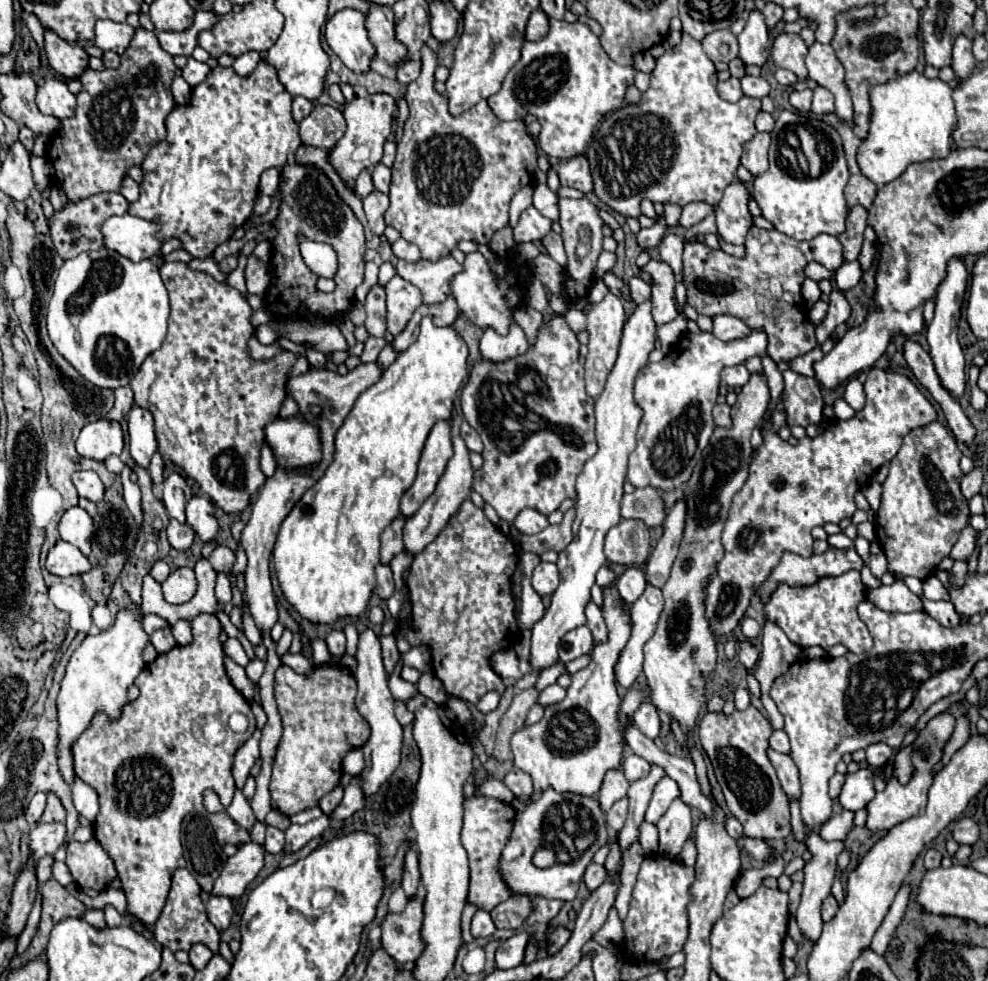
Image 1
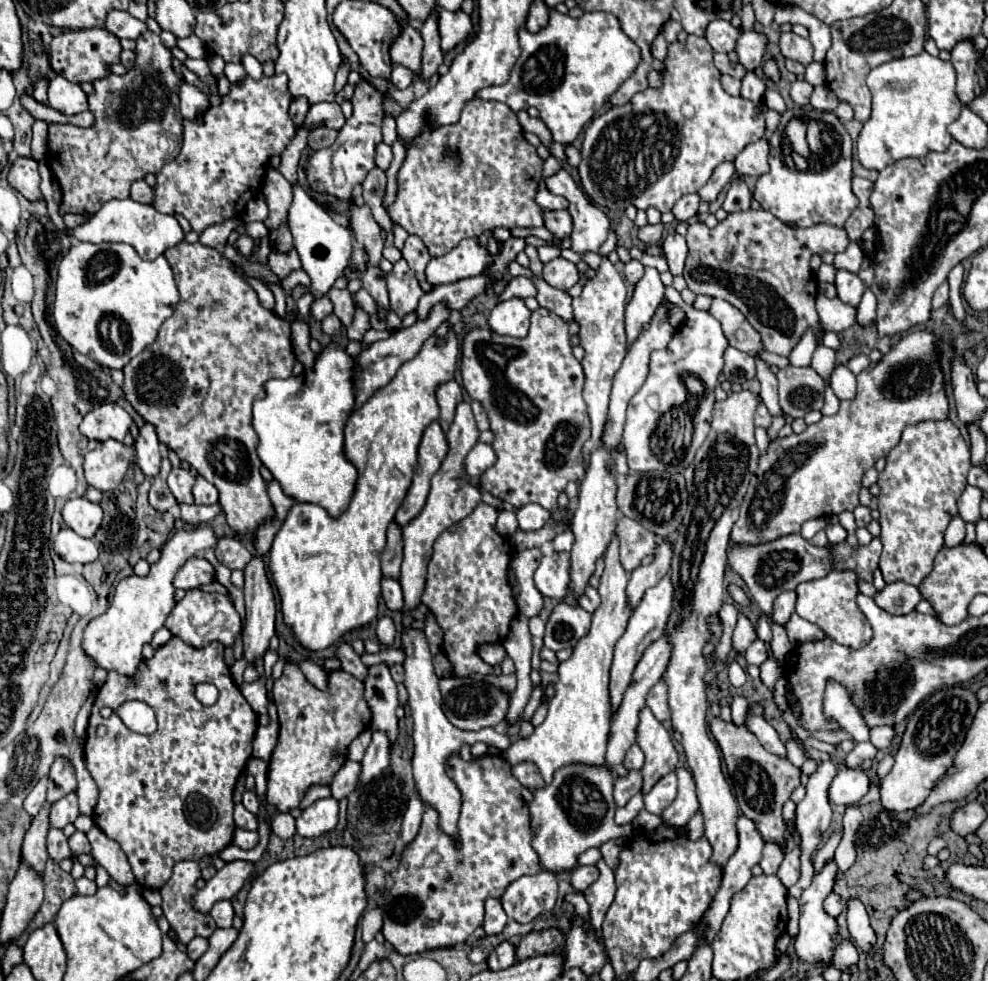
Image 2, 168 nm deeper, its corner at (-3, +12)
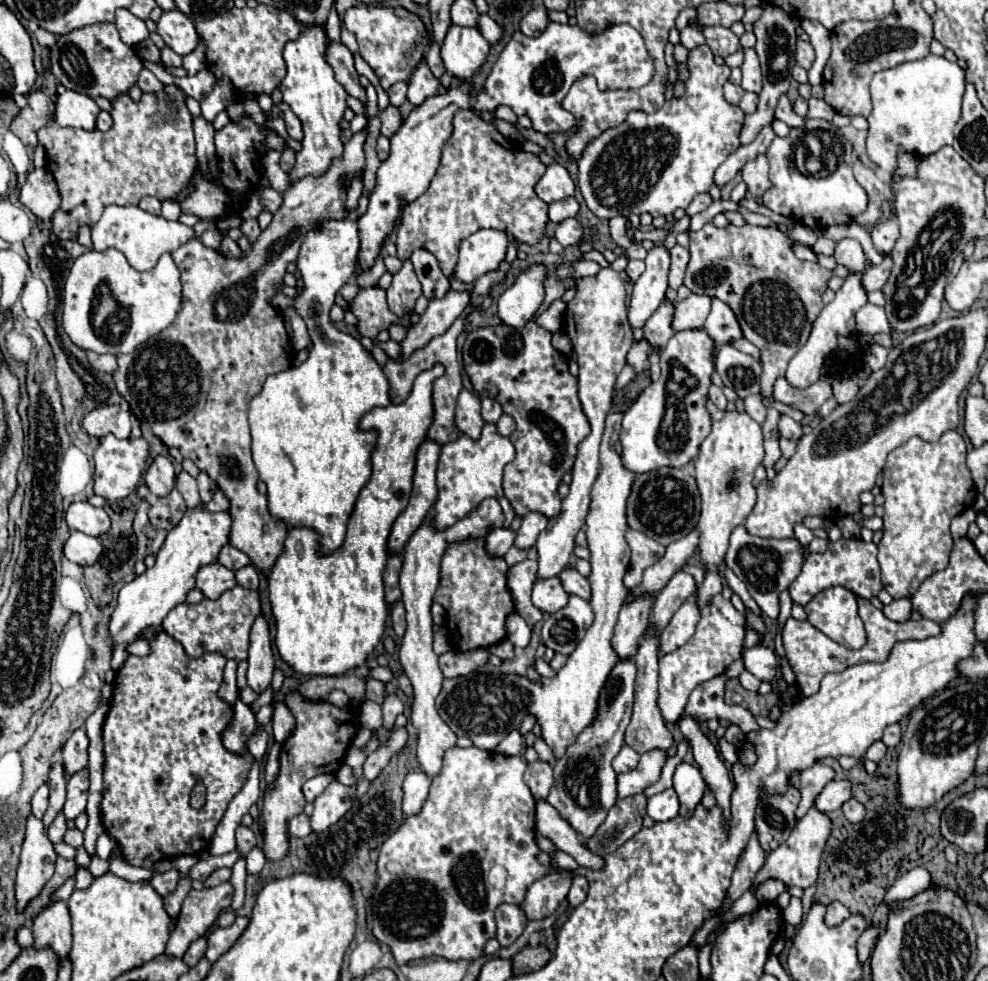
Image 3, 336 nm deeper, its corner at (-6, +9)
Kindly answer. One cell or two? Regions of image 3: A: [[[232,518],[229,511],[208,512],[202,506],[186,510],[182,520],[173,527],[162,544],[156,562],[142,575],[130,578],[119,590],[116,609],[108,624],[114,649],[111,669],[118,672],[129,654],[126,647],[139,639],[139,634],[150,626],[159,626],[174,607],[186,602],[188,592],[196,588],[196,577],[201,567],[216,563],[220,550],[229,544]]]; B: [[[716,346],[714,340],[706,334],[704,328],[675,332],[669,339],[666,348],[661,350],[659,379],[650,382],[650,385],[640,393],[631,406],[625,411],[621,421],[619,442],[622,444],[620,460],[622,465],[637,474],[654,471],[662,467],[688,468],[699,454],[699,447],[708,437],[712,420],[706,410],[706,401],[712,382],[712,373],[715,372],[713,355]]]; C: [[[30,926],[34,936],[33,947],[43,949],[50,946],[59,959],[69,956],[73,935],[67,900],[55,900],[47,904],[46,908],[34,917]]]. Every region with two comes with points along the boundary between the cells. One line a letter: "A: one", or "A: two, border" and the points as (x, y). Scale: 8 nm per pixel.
A: one
B: one
C: one

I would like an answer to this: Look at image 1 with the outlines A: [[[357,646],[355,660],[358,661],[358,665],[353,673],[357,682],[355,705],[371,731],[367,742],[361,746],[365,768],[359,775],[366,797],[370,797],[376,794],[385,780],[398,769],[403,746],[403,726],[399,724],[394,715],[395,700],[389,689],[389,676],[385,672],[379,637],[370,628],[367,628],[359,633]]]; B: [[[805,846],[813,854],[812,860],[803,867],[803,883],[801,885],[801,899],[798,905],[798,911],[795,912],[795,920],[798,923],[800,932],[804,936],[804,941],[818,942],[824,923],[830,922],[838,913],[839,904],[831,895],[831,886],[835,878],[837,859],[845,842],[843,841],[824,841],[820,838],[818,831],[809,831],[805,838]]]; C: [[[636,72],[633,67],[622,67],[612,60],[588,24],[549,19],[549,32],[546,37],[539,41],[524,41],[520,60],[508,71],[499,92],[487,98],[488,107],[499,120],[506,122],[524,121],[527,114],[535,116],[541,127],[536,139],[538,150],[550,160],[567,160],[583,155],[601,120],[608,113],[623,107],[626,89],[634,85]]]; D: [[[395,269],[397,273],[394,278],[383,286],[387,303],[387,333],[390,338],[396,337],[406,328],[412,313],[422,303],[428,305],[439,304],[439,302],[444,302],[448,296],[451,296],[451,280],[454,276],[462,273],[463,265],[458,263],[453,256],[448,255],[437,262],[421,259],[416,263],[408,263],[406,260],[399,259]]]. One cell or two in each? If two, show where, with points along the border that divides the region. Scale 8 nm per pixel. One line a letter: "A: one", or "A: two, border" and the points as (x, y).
A: one
B: two, border (830, 895), (823, 901), (820, 907), (820, 917), (825, 922)
C: one
D: two, border (396, 273), (407, 279), (420, 292), (423, 302)

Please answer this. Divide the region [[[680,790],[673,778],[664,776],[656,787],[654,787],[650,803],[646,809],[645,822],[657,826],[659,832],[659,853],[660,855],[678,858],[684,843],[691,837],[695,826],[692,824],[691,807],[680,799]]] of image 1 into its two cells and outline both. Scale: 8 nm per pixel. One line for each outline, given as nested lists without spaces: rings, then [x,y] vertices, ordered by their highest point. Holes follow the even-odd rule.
[[[664,776],[654,787],[650,803],[646,809],[645,822],[656,825],[660,817],[668,811],[675,798],[681,795],[679,786],[673,778]]]
[[[679,797],[671,802],[668,811],[660,817],[656,824],[660,855],[679,857],[684,843],[695,830],[690,811],[691,807]]]

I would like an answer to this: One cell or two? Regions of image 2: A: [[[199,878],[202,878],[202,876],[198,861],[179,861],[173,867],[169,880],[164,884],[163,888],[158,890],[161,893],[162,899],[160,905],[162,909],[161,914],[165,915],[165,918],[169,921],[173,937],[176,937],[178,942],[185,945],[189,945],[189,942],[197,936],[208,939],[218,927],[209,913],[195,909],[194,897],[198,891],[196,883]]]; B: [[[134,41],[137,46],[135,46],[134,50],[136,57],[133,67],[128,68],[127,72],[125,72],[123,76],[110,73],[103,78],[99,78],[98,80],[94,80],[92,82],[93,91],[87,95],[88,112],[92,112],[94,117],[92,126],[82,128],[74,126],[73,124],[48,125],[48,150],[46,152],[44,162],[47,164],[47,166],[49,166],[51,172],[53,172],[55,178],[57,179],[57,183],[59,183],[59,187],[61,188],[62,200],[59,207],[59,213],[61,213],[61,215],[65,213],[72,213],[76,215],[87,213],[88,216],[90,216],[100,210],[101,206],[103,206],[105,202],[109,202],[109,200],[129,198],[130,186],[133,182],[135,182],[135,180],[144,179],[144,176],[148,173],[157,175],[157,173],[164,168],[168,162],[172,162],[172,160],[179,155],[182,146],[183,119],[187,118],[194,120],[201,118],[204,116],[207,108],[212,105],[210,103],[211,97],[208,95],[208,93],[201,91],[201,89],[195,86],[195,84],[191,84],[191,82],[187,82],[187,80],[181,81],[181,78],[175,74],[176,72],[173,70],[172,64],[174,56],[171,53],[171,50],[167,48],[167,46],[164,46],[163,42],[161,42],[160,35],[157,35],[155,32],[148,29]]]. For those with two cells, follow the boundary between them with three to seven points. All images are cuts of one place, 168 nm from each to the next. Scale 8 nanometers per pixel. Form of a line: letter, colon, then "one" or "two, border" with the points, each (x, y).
A: one
B: two, border (181, 81), (179, 83), (178, 97), (179, 111), (183, 118)

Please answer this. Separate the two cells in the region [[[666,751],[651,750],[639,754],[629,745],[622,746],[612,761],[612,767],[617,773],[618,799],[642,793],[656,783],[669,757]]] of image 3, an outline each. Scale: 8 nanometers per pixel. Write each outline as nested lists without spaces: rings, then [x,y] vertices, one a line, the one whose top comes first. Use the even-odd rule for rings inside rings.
[[[629,745],[622,746],[618,755],[612,761],[612,767],[617,774],[635,769],[638,765],[640,754],[636,753]]]
[[[651,750],[641,753],[635,769],[617,774],[617,797],[625,799],[629,795],[642,793],[660,779],[662,767],[668,759],[667,750]]]

